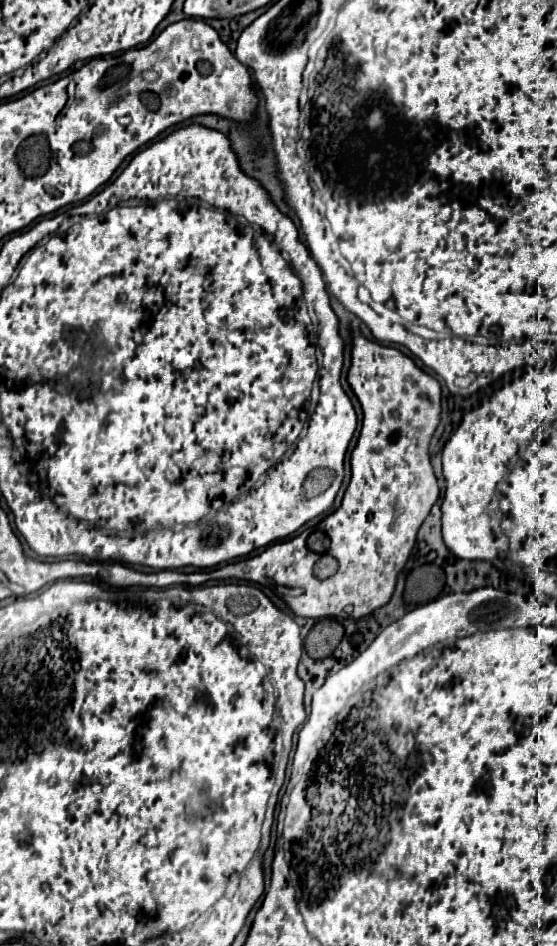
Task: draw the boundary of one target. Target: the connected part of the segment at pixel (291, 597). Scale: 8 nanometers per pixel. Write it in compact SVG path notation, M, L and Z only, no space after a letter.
M352 334L352 362L348 368L348 376L346 376L352 392L356 394L356 398L362 404L362 430L360 430L360 438L350 454L350 468L352 468L352 478L350 484L346 488L344 500L342 504L328 514L318 526L316 530L324 532L330 540L328 546L328 554L332 554L338 562L340 568L334 576L330 576L328 580L318 580L312 572L314 562L318 560L320 555L314 550L310 550L308 546L308 532L298 534L296 538L288 540L288 542L278 542L270 548L266 548L262 554L246 558L246 560L238 560L214 570L200 570L200 572L192 572L190 574L180 573L174 570L166 570L160 572L152 572L151 574L140 574L124 564L106 564L106 572L108 578L106 582L112 586L156 586L156 588L166 588L166 586L188 585L200 586L208 580L246 580L246 582L256 582L256 584L264 584L264 586L272 586L272 590L276 592L276 596L280 596L290 610L296 616L306 616L306 618L354 618L360 620L368 614L372 614L374 610L378 610L380 606L384 606L394 592L396 586L396 578L400 574L400 570L404 568L408 556L411 556L414 546L417 542L418 528L424 522L424 518L430 514L430 508L434 506L434 502L438 500L438 482L430 464L430 438L440 422L440 384L436 378L432 378L430 374L422 372L408 356L404 356L402 352L392 352L382 348L382 344L376 344L372 340L366 340L364 336L356 336Z

